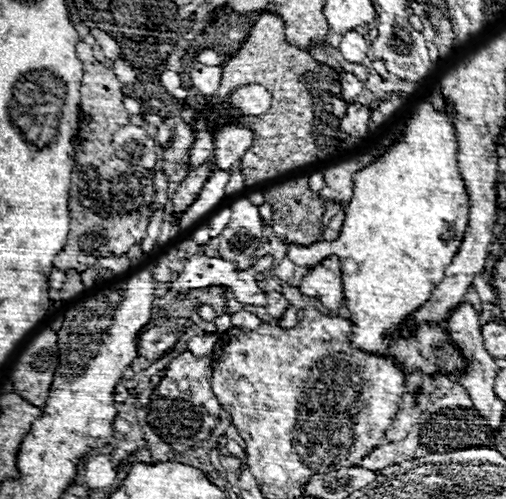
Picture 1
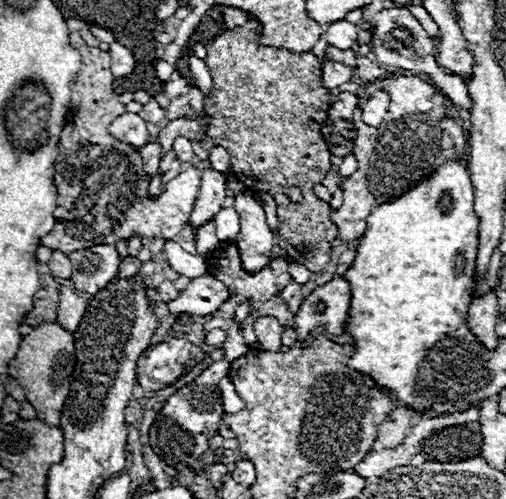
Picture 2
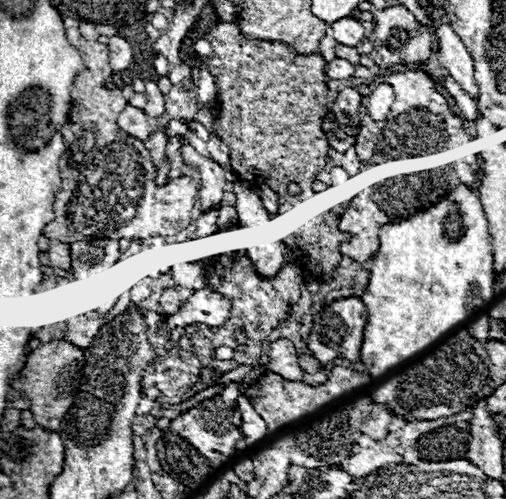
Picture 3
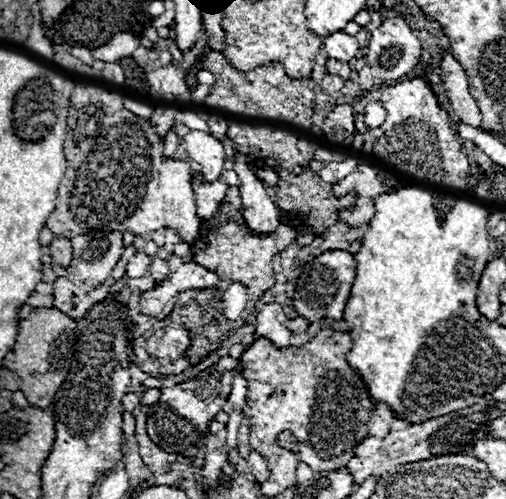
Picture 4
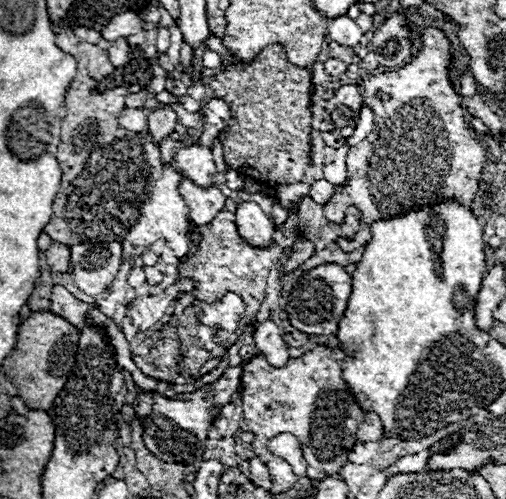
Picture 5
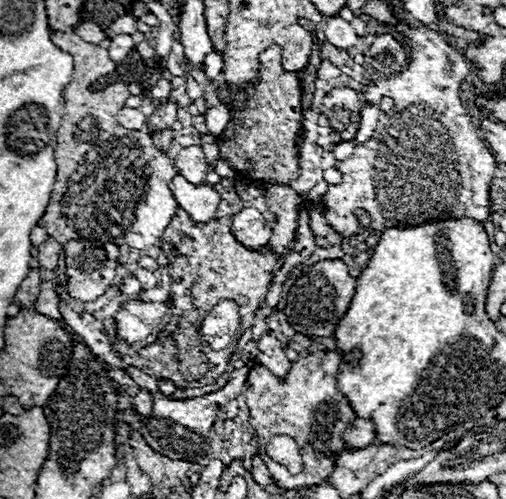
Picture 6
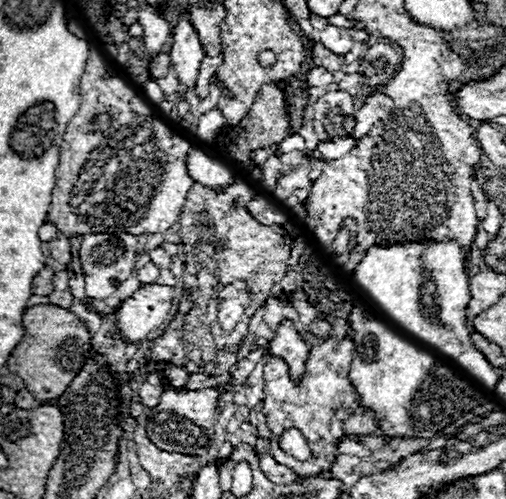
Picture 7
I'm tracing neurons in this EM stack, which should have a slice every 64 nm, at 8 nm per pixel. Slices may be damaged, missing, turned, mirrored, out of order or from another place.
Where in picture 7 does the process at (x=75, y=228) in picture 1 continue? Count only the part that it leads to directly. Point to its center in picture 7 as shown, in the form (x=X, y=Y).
(x=139, y=187)

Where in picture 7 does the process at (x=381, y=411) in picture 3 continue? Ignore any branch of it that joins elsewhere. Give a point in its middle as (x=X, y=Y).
(x=363, y=422)

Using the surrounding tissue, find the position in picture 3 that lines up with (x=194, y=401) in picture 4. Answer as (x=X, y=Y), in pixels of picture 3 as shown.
(x=204, y=433)

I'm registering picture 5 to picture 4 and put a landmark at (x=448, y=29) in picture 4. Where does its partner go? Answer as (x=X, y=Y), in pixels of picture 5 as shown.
(x=451, y=16)

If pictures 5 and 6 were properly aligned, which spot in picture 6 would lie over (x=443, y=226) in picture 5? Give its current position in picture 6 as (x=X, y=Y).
(x=451, y=228)

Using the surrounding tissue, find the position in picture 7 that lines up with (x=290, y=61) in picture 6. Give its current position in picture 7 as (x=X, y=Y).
(x=285, y=68)

